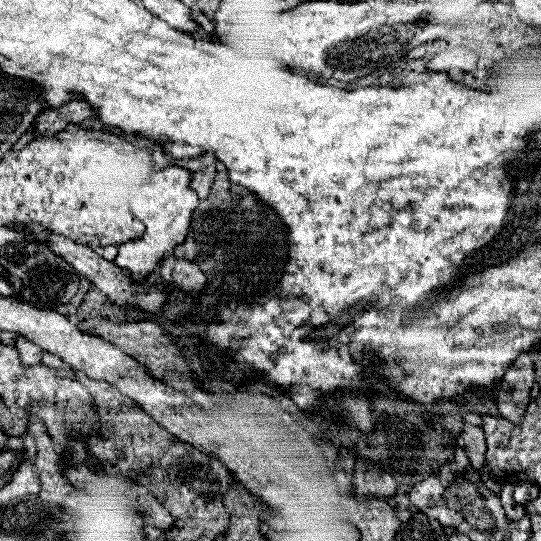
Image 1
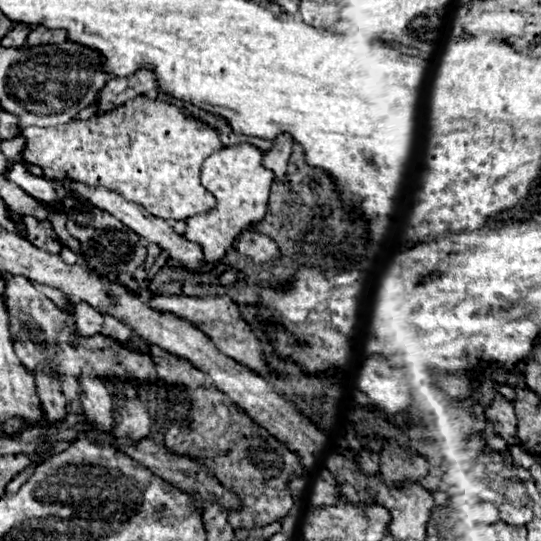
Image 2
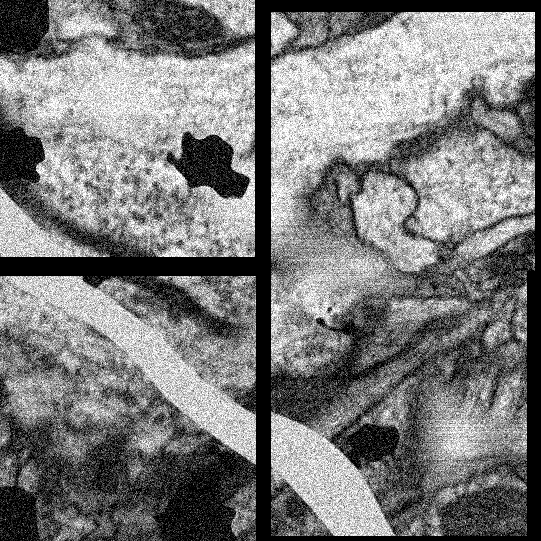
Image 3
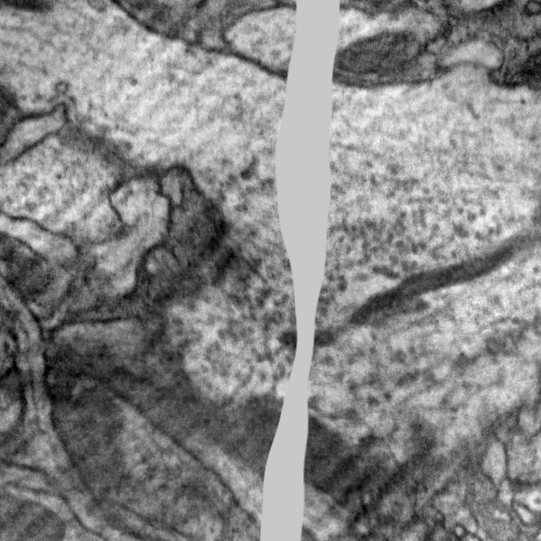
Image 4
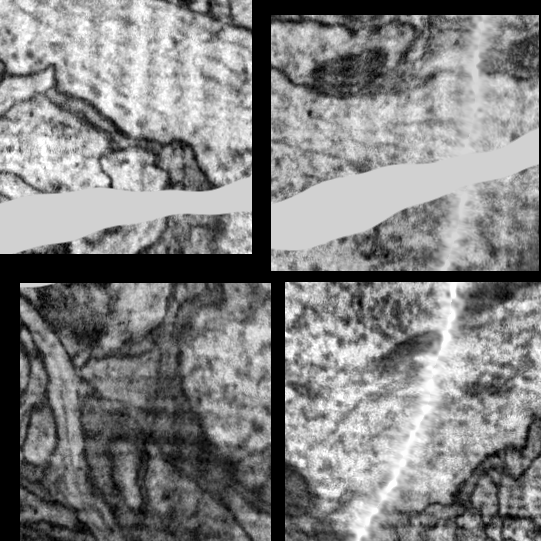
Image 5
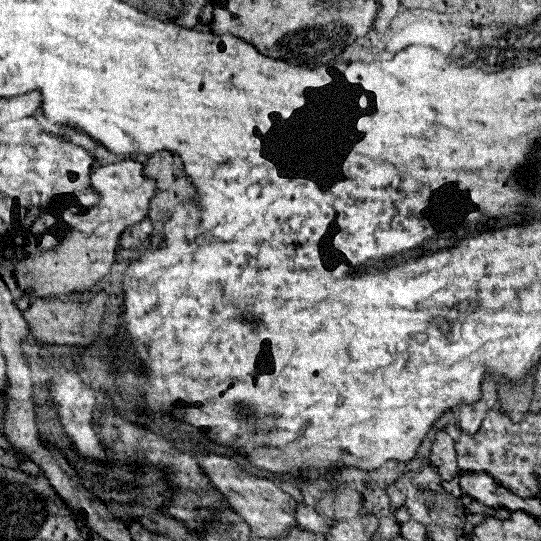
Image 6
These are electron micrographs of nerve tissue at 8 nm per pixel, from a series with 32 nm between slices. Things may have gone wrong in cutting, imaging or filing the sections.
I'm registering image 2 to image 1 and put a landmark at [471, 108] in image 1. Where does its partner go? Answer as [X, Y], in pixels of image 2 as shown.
[511, 74]

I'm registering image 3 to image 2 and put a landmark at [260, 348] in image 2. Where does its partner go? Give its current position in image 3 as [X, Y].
[356, 351]

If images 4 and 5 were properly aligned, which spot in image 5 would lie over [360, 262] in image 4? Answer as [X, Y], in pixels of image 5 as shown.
[357, 321]

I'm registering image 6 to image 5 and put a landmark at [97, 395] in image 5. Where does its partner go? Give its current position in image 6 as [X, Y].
[47, 337]

